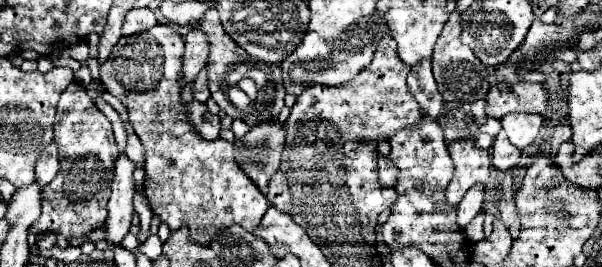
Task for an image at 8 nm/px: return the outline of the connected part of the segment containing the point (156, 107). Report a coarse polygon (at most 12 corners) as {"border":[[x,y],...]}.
{"border":[[182,35],[120,37],[100,67],[144,145],[144,195],[204,245],[270,203],[180,101]]}

